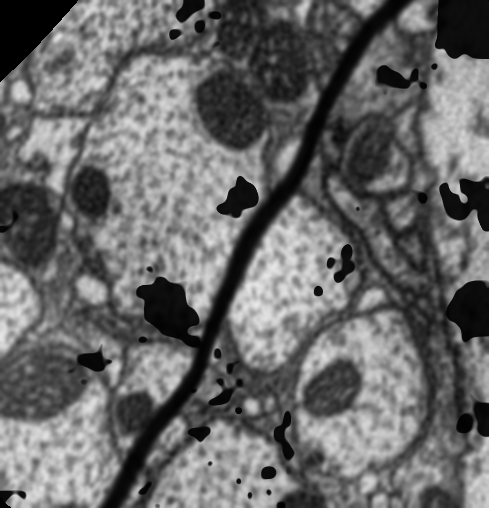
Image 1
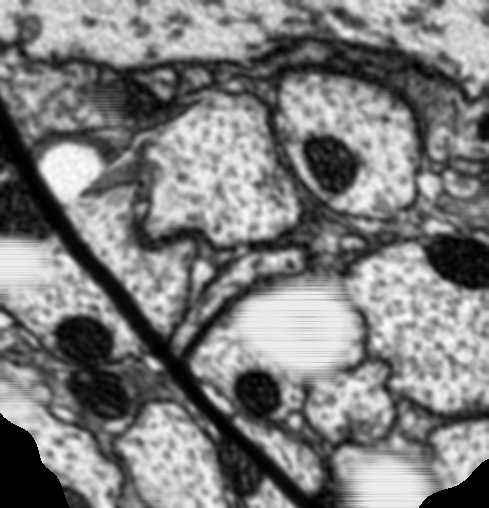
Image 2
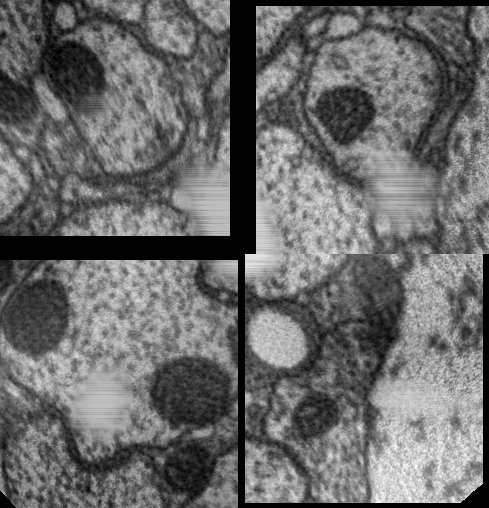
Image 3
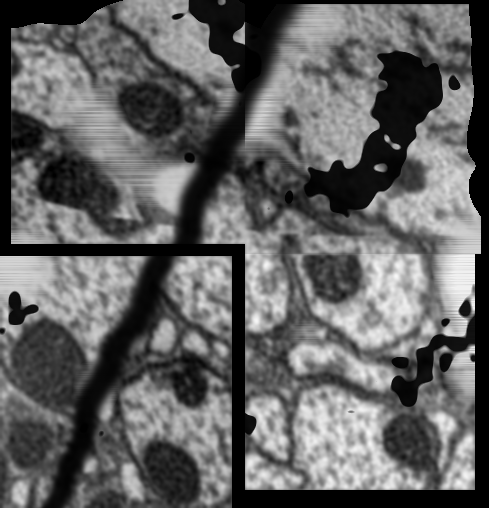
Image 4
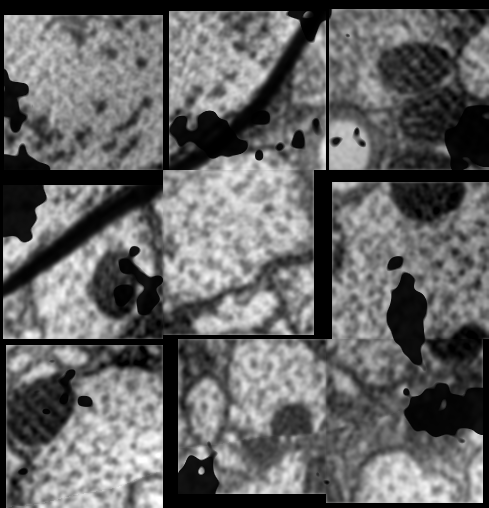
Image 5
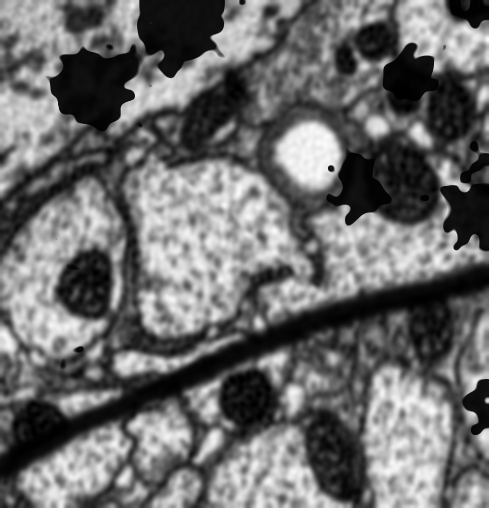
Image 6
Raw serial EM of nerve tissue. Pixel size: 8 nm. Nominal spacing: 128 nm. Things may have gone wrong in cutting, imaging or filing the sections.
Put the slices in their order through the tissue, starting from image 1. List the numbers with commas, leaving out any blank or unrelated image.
1, 5, 2, 6, 3, 4

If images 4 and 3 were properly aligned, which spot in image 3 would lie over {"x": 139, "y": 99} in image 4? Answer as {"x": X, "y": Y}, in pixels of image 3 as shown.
{"x": 324, "y": 422}

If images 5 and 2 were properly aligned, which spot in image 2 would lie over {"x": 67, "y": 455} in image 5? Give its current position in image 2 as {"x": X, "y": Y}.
{"x": 462, "y": 310}

